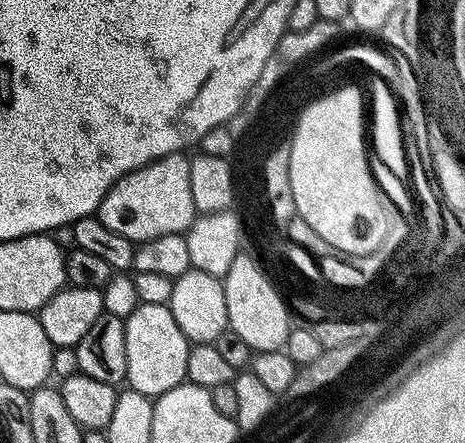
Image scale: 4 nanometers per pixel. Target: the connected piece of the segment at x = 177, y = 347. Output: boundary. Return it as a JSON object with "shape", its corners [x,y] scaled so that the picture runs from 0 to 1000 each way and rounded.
{"shape":[[[299,686],[284,709],[269,716],[271,743],[267,745],[267,790],[271,792],[271,856],[269,865],[282,878],[325,898],[338,898],[370,880],[381,867],[400,858],[404,835],[404,790],[409,770],[398,754],[378,736],[378,718],[370,718],[370,700],[363,686],[344,691],[318,691]]]}

